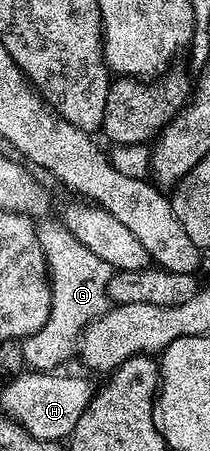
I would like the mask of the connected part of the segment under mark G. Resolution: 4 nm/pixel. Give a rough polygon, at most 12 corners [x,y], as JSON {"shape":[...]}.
{"shape":[[70,231],[48,244],[51,313],[23,341],[56,372],[111,306],[114,269]]}

